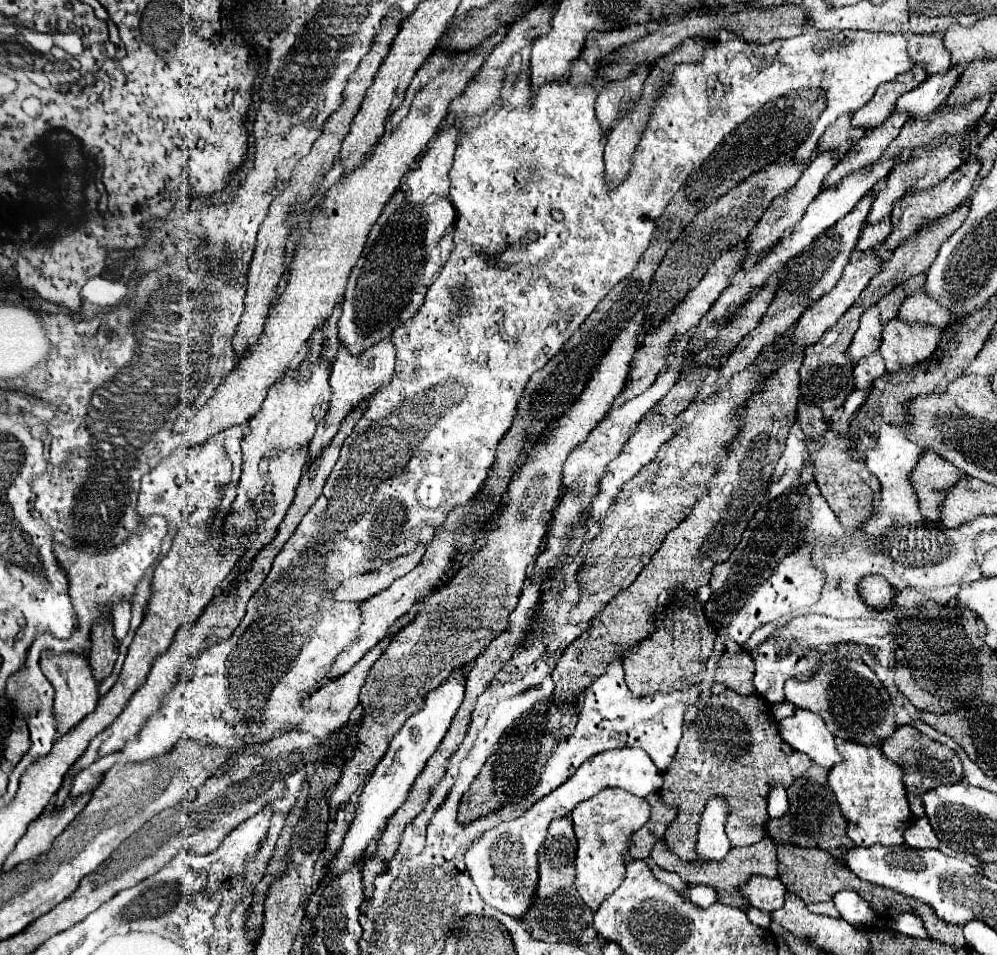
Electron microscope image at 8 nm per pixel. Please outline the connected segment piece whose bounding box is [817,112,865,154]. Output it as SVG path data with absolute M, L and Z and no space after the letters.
M851 112L849 116L843 114L841 118L837 118L837 122L833 122L833 124L825 130L825 134L823 134L821 140L819 140L819 150L817 150L817 152L837 150L839 154L845 154L845 152L849 152L851 146L855 146L855 144L865 136L865 128L851 128L851 116L853 116L853 112Z

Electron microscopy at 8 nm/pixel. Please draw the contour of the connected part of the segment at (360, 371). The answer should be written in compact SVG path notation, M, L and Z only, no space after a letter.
M387 336L381 342L369 346L367 350L363 350L359 356L351 356L349 350L345 348L345 344L339 344L337 350L337 358L333 364L333 372L331 372L331 388L333 388L333 400L331 400L331 408L325 414L325 418L319 422L317 432L309 444L309 456L315 458L319 456L319 452L333 440L333 436L339 432L343 418L363 400L371 398L383 384L387 384L387 380L391 380L391 372L393 372L393 364L395 364L395 344L393 338Z

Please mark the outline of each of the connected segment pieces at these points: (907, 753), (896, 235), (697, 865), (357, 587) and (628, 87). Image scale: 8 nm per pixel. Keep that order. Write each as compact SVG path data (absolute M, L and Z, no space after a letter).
M899 726L887 740L883 740L881 752L883 752L883 756L887 756L889 760L893 760L895 764L899 764L903 768L903 784L905 784L905 792L907 792L907 802L909 802L911 814L915 818L925 816L923 806L919 804L919 796L923 792L927 792L927 788L935 788L939 784L955 784L955 782L961 782L961 778L963 778L961 760L955 756L955 752L951 748L931 740L929 736L923 736L913 726Z
M977 158L973 160L967 160L965 164L961 164L957 170L953 170L945 180L937 182L933 188L929 190L917 190L917 192L907 192L901 200L895 202L895 208L891 212L891 220L893 220L893 232L891 236L879 246L879 254L883 256L885 252L891 252L895 250L911 232L917 232L919 228L923 228L927 222L939 218L939 216L945 216L947 212L955 210L955 206L963 204L963 200L967 200L967 196L973 192L973 186L975 186L975 178L977 178L977 172L981 168L981 162Z
M765 836L761 842L753 844L753 846L745 846L745 848L731 848L729 854L719 860L719 862L685 862L679 860L677 856L671 856L671 852L667 852L667 848L663 848L663 840L659 844L655 844L655 864L661 870L669 870L669 872L677 872L687 884L705 884L705 886L713 886L717 890L719 902L741 908L743 912L749 908L749 902L737 894L737 890L755 874L755 876L767 876L767 878L775 878L775 844L769 836Z
M421 542L421 544L417 544L417 548L411 554L393 558L387 564L383 564L381 568L377 568L375 572L353 576L353 578L341 582L337 586L337 590L333 592L333 600L339 600L339 602L363 602L363 600L367 600L369 596L391 586L393 580L411 572L421 562L425 552L427 552L427 544Z
M641 64L641 66L637 66L637 70L629 78L607 82L599 90L595 112L597 112L597 120L599 120L603 132L611 124L615 124L615 120L623 112L627 112L627 108L631 108L631 100L635 100L635 96L639 96L647 74L649 74L649 66Z

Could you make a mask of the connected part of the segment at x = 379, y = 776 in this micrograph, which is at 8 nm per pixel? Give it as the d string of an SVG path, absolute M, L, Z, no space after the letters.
M455 668L451 672L451 676L441 686L437 686L435 690L431 690L425 696L423 708L419 712L415 712L413 716L409 716L407 722L401 726L401 730L393 736L385 756L381 758L371 780L365 784L363 792L357 798L355 820L353 820L349 832L345 834L345 840L343 840L339 854L331 862L329 876L337 876L337 874L345 872L359 856L363 856L367 852L371 842L379 840L383 828L387 826L387 820L405 802L405 798L411 790L411 784L415 782L419 772L425 768L425 762L429 760L429 756L441 744L457 708L463 702L463 694L465 694L465 674L463 674L463 668Z

